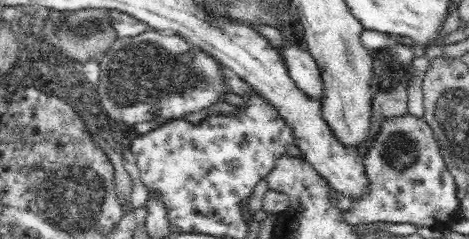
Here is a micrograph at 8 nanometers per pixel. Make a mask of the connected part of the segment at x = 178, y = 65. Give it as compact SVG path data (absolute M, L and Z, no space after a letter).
M149 29L137 37L116 37L109 51L103 55L101 81L96 87L102 106L109 117L115 121L122 120L128 125L149 122L157 118L176 120L193 113L211 111L217 103L227 103L227 97L235 95L233 87L227 83L227 75L230 72L223 70L223 64L215 56L195 46L180 35L165 35Z

